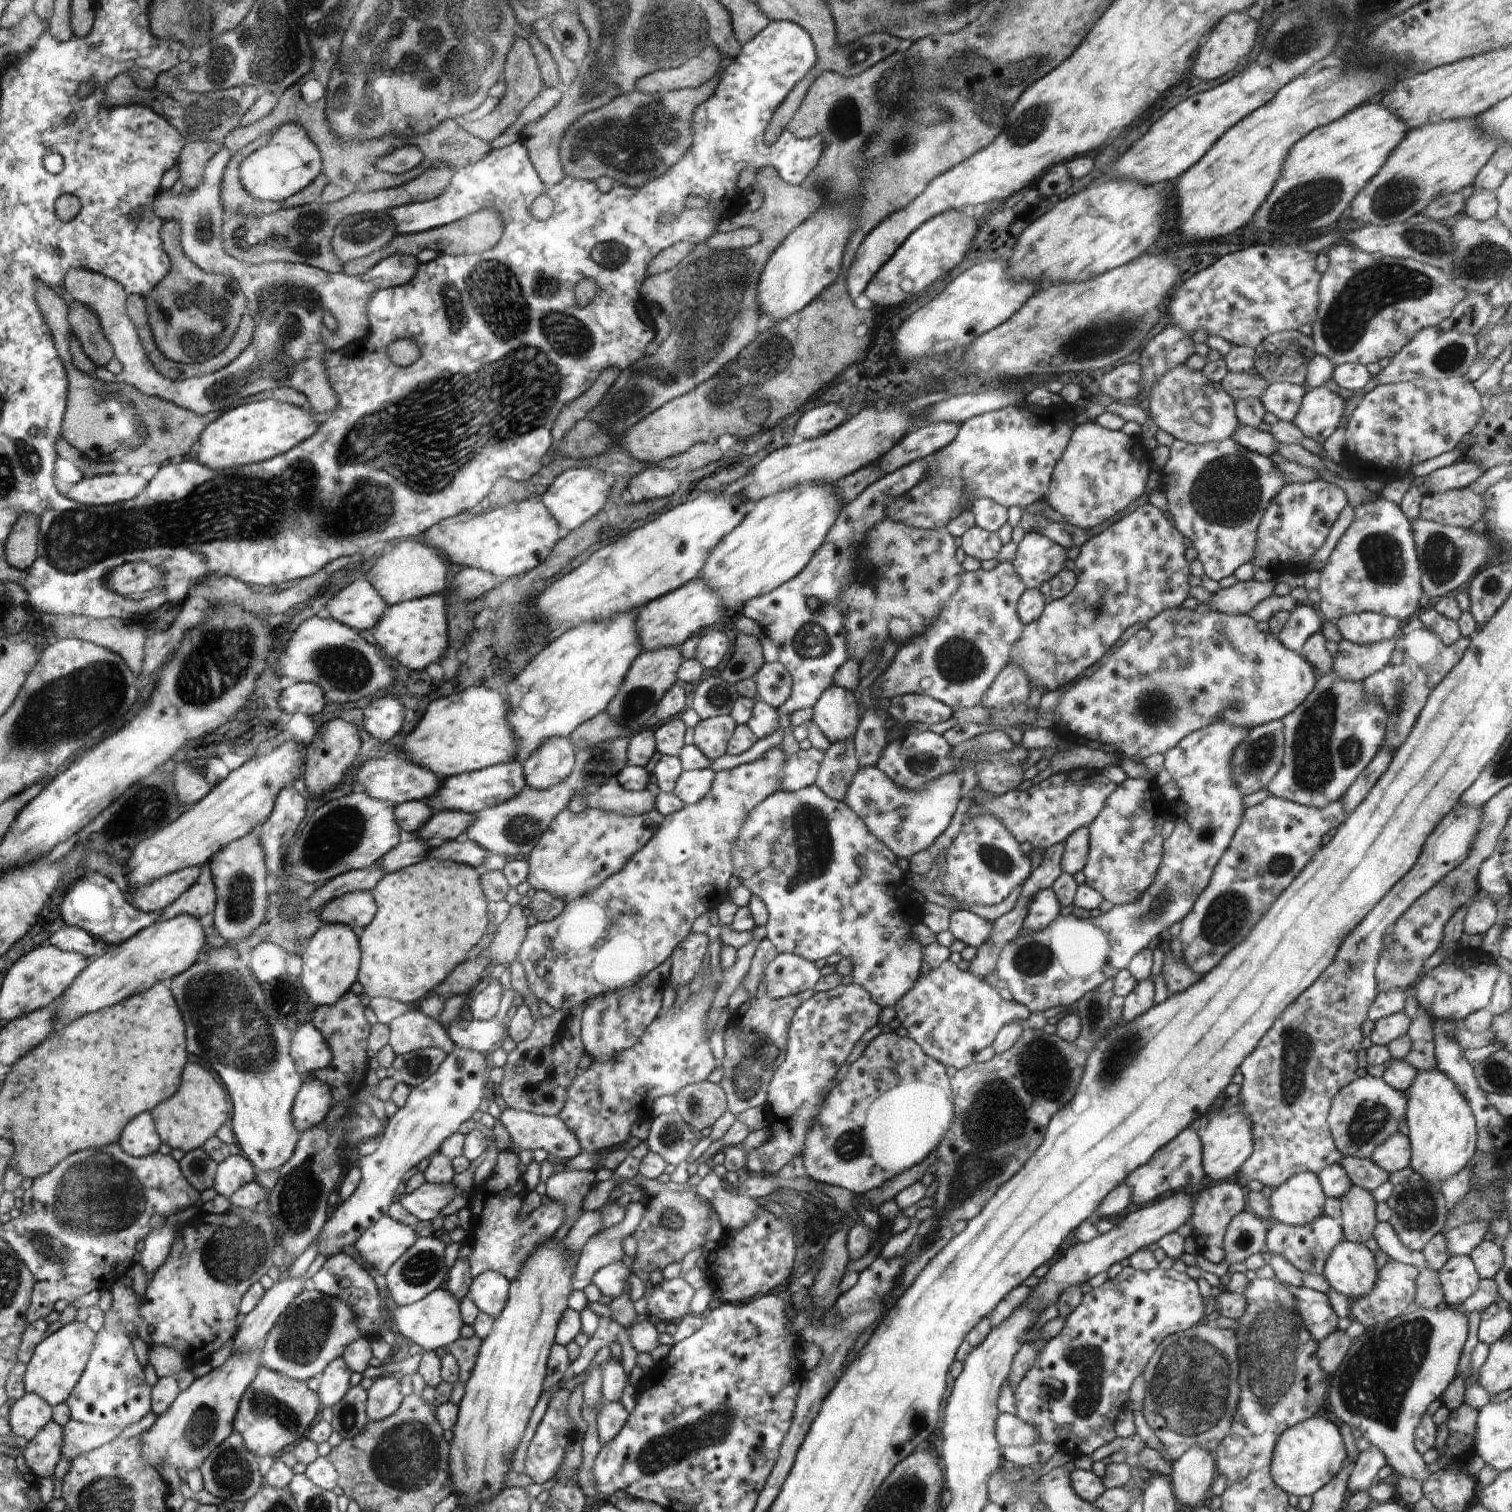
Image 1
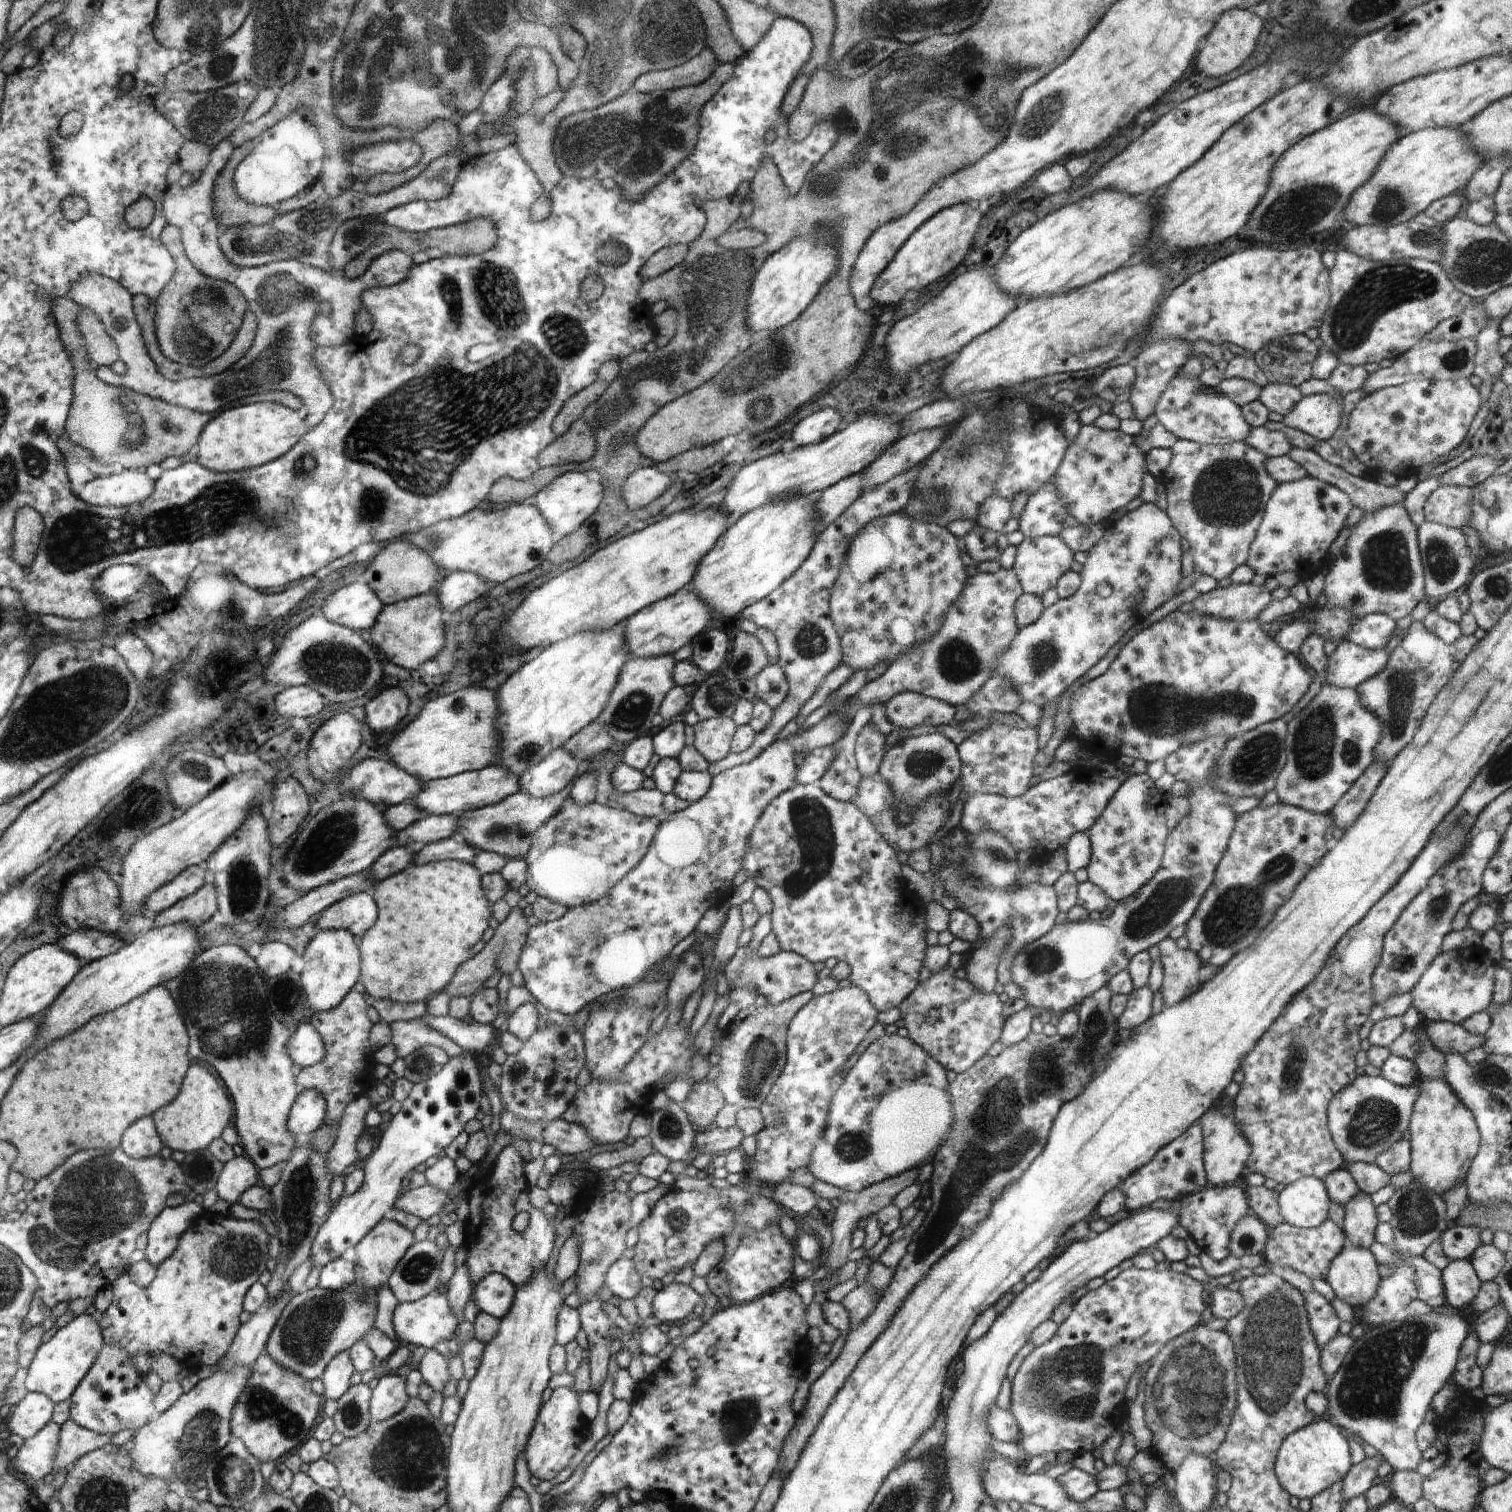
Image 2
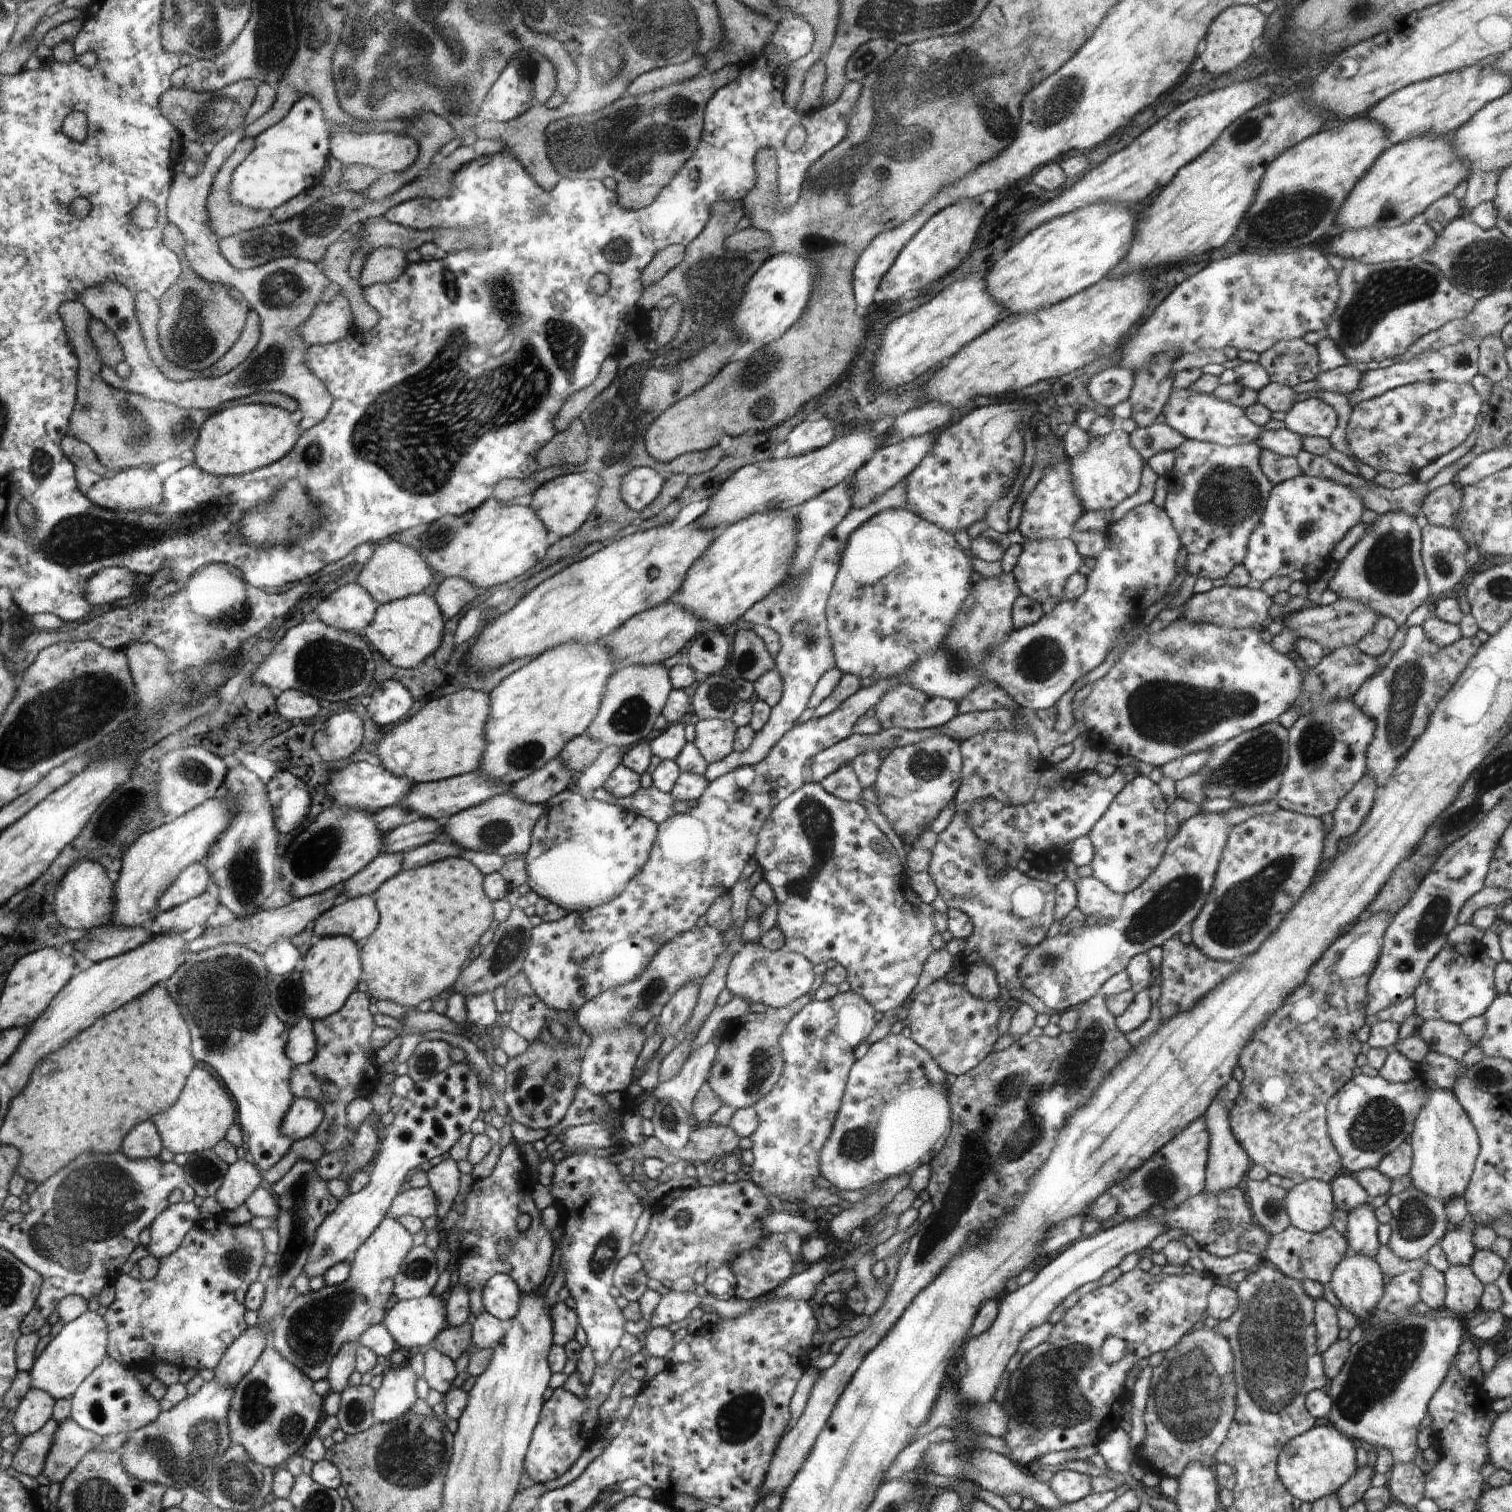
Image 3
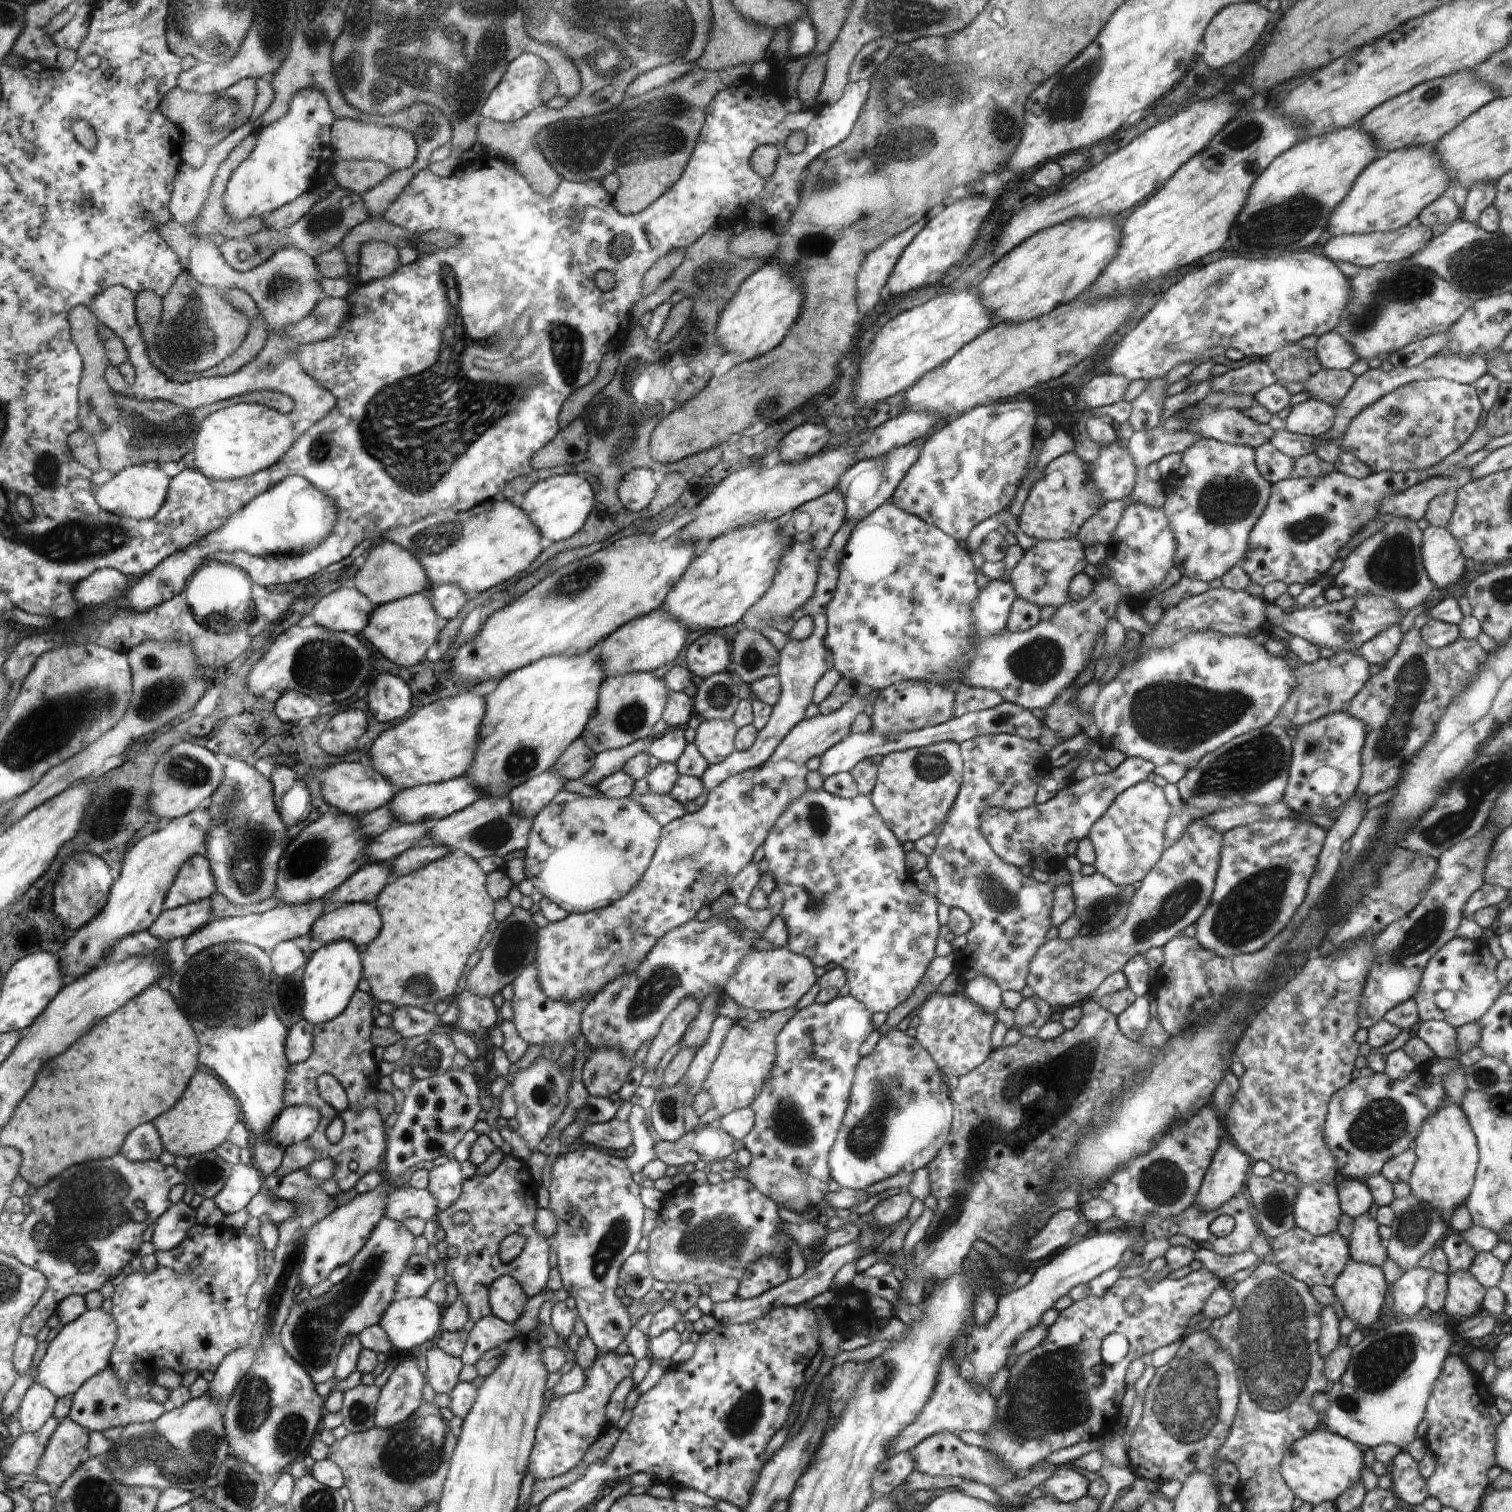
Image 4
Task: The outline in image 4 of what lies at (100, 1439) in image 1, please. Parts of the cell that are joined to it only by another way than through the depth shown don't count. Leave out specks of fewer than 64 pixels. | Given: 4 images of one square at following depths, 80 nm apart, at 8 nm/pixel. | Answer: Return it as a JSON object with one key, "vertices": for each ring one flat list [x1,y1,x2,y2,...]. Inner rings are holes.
{"vertices":[[69,1416,61,1419,42,1451,34,1476,46,1484,64,1484,89,1458,89,1433,86,1427,80,1426]]}

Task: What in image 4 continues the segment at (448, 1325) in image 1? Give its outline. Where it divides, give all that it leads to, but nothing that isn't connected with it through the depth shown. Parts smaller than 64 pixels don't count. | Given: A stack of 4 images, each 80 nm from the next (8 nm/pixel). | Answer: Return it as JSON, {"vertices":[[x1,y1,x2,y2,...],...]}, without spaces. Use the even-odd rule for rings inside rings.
{"vertices":[[424,1297,394,1300,379,1325,386,1331,393,1347,400,1352,430,1342,442,1322,440,1308]]}

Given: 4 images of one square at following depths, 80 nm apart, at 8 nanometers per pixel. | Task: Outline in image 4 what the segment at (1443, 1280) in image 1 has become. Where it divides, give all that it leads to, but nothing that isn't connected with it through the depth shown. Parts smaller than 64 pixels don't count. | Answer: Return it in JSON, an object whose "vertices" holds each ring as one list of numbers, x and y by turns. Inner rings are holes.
{"vertices":[[1457,1270,1447,1275,1444,1312,1456,1318,1472,1317,1482,1310,1486,1289,1469,1271]]}

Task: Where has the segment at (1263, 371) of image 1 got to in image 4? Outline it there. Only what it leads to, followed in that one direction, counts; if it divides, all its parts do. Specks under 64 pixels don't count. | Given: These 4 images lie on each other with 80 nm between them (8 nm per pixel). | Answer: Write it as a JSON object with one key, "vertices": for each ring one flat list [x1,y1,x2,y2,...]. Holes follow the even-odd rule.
{"vertices":[[1298,343,1279,348,1267,358,1266,363,1280,383,1284,381,1305,383,1322,367,1315,351,1302,348]]}

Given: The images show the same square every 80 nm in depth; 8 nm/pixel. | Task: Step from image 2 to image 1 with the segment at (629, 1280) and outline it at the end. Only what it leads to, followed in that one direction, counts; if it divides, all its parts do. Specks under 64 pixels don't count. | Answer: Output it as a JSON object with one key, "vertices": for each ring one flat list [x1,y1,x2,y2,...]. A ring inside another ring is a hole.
{"vertices":[[622,1260,616,1261,597,1270,593,1274,592,1283,602,1291,603,1295,610,1298,619,1297,621,1294,629,1293,628,1277,632,1272]]}

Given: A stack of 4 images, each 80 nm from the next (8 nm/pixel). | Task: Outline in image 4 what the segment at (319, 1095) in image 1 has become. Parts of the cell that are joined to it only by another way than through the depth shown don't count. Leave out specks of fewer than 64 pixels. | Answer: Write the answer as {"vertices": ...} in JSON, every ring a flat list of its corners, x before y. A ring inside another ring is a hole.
{"vertices":[[294,1105,282,1110,267,1130,267,1140,284,1149,287,1146,302,1142,312,1136,317,1129,319,1112,314,1107]]}

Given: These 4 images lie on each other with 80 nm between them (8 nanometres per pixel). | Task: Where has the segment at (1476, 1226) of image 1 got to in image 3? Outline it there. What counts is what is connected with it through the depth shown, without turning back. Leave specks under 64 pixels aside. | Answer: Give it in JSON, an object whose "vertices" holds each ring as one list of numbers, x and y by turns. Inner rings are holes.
{"vertices":[[1451,1226,1446,1231,1439,1243,1450,1265,1470,1266,1473,1254,1477,1251,1472,1237,1472,1231,1460,1226]]}

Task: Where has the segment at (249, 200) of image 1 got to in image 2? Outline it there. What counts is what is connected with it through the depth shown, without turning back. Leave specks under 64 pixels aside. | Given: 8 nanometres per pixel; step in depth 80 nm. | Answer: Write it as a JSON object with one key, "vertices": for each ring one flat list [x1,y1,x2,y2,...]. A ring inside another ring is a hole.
{"vertices":[[245,142,245,144,246,146,234,148,234,154,226,164,226,174,222,172,218,176,216,188,213,190,213,211,220,220,221,231,234,225,245,226,246,223,262,226,270,222,270,218,274,218,274,208,245,201,234,186,236,166,252,152,252,142]]}

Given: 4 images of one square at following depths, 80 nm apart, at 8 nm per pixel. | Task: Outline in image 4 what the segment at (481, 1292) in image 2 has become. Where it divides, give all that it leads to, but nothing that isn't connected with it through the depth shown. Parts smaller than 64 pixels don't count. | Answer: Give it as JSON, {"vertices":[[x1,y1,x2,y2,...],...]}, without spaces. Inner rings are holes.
{"vertices":[[508,1275,498,1278,490,1288,491,1310,507,1323,514,1323,520,1318,527,1300,521,1283]]}

